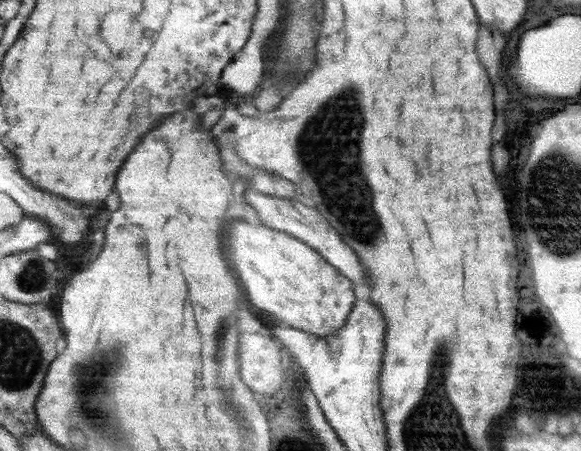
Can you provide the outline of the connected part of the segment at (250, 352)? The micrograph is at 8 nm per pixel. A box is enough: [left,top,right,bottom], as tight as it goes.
[239,333,284,396]

